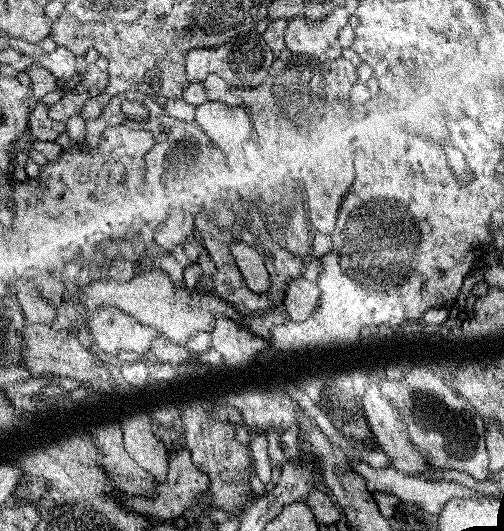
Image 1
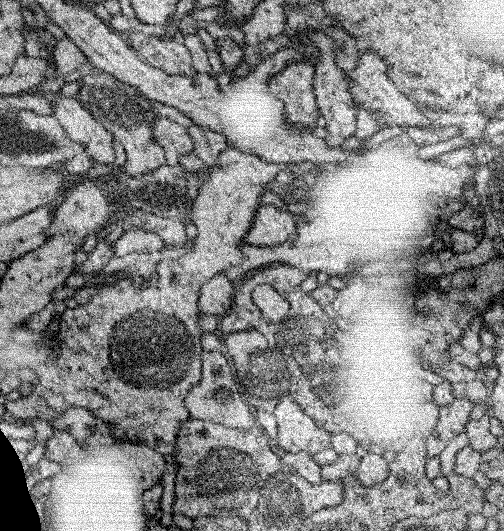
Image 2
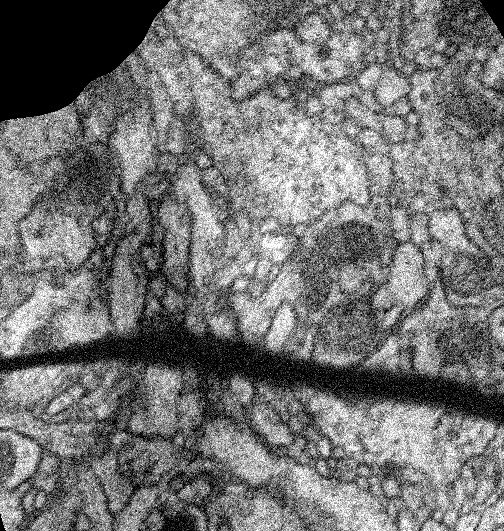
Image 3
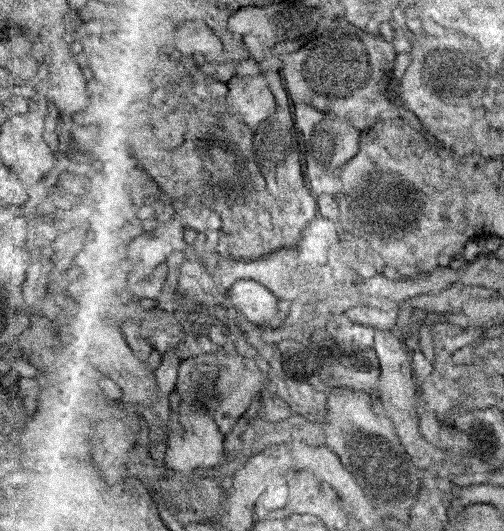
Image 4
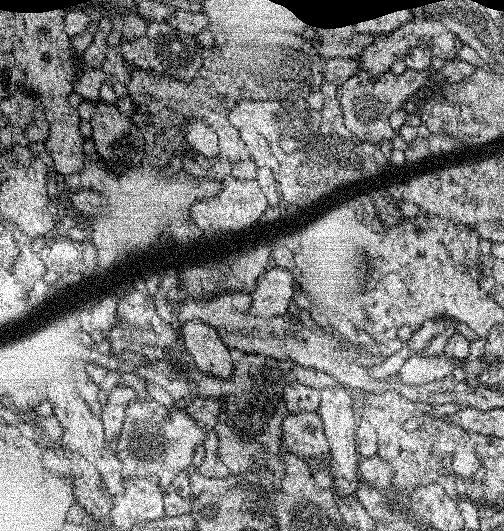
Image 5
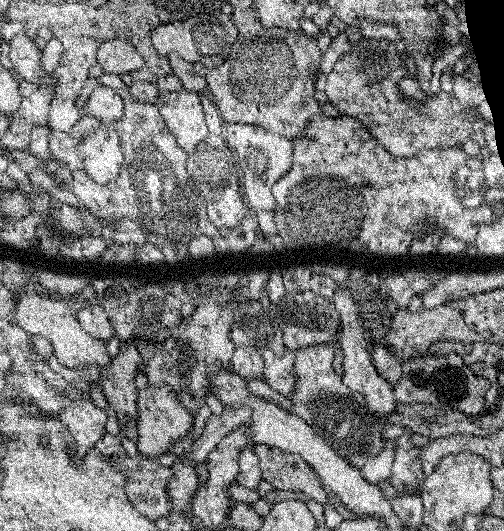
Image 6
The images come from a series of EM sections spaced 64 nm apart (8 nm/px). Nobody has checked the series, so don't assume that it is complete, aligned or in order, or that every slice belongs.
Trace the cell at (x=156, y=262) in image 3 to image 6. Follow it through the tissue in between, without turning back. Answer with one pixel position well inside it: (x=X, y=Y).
(x=93, y=320)

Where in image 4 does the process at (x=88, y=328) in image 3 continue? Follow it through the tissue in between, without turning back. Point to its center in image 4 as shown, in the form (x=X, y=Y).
(x=201, y=445)

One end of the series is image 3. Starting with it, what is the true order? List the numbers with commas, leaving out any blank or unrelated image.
3, 1, 2, 6, 4, 5

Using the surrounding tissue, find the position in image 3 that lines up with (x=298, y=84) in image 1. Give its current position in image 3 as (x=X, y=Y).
(x=465, y=339)

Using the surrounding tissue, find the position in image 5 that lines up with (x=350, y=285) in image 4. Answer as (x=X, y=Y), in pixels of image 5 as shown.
(x=301, y=342)

